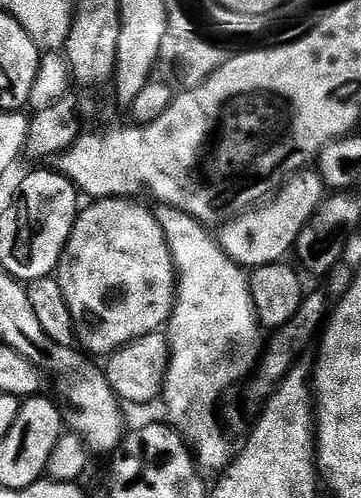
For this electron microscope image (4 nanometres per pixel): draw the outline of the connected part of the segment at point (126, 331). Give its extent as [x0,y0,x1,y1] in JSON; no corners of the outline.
[54,197,176,357]

